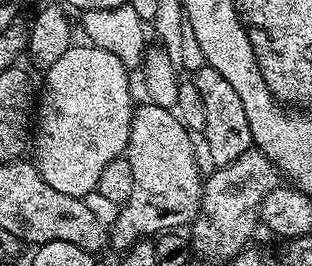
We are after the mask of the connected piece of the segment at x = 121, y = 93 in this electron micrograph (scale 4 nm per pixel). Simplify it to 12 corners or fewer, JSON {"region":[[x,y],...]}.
{"region":[[89,42],[45,69],[33,163],[85,198],[126,151],[131,73]]}

